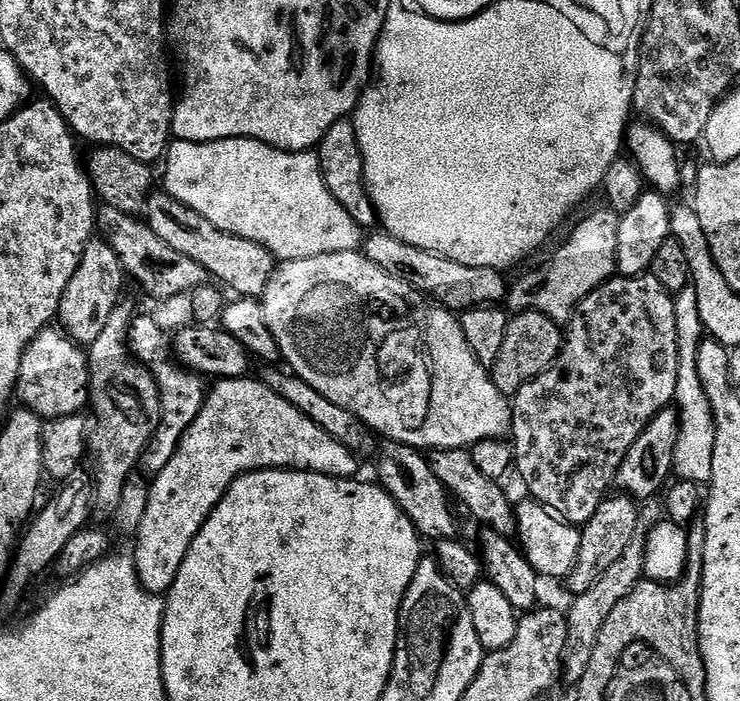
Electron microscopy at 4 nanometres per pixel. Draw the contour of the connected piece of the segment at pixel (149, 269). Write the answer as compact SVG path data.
M104 204L97 209L96 228L103 237L106 237L112 249L119 254L120 264L125 268L127 275L131 279L133 277L151 298L164 300L191 293L209 281L210 277L204 267L168 246L162 238L158 238L156 232L145 221L135 215Z

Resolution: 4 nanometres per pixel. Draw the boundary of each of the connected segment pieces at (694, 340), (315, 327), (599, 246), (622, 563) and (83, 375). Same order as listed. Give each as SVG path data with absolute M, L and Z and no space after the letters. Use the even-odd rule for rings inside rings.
M692 287L683 288L675 293L676 321L678 322L678 386L676 387L676 399L674 407L680 414L680 433L678 434L678 446L674 450L673 473L679 479L693 480L698 485L704 486L712 479L712 467L714 466L714 446L716 445L716 415L712 412L712 403L702 388L702 378L698 378L698 350L700 341L705 339L706 333L702 314L698 314L698 294Z
M363 251L331 252L318 254L314 258L305 260L286 260L275 265L270 282L266 286L262 297L266 326L274 336L274 341L280 347L283 363L302 382L310 382L318 394L330 398L334 406L342 406L342 410L350 410L350 414L358 417L373 433L380 432L389 441L397 444L409 444L417 450L439 450L441 448L471 449L473 444L483 440L498 440L507 437L512 430L512 405L509 397L498 390L492 381L489 369L481 364L477 356L470 350L460 329L460 321L449 309L440 307L439 304L416 291L407 280L399 276L391 276L382 266L374 266L370 258L366 258Z
M611 210L603 211L586 217L545 268L540 268L511 285L506 304L513 313L541 312L557 322L567 321L598 285L613 279L620 216Z
M653 498L645 501L638 514L638 523L634 530L634 538L630 540L629 546L626 546L625 553L618 557L618 562L614 562L614 566L610 566L610 570L606 570L606 574L602 574L602 578L598 578L598 582L594 586L590 586L590 590L586 590L586 594L577 596L571 601L573 603L572 609L567 609L566 612L568 618L568 641L566 642L566 650L564 651L563 671L566 680L568 676L569 685L577 685L582 678L582 674L586 674L586 666L590 666L590 657L594 654L594 646L598 646L598 634L602 634L602 626L606 626L606 618L610 618L610 610L614 610L614 606L618 606L618 602L622 602L622 598L626 598L626 594L630 594L630 590L634 590L637 584L645 579L646 542L648 541L650 530L659 524L663 518L663 503L659 499Z
M43 328L28 343L28 349L22 358L18 396L24 399L21 400L23 407L37 412L45 422L81 415L90 404L87 351L75 340L71 340L63 328Z

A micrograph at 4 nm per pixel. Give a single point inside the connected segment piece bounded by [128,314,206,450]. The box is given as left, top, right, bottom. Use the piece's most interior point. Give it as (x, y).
(182, 392)

